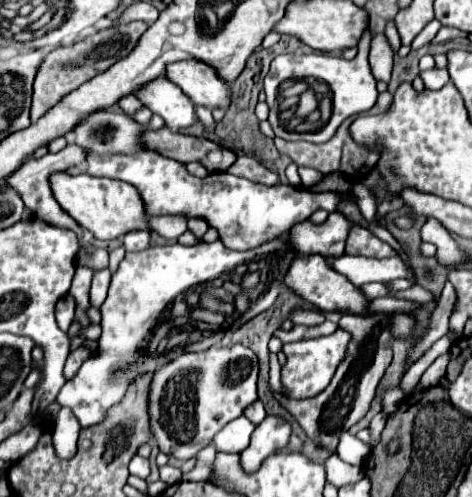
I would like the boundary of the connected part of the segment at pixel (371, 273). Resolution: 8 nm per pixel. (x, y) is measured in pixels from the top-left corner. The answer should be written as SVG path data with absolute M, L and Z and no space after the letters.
M342 255L338 259L328 257L326 259L332 269L346 275L352 283L358 287L372 281L392 281L398 277L410 277L408 269L404 267L404 261L400 257L390 259L370 259L370 257L354 257L354 255Z

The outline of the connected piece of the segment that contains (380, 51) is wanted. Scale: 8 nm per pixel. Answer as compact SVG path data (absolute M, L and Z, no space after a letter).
M376 35L370 45L370 69L376 81L390 81L392 71L392 49L386 41L386 35Z

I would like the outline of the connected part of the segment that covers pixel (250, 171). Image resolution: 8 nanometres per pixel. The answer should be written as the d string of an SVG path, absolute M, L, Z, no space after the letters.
M238 155L234 165L228 169L228 173L256 181L256 183L264 183L264 185L274 185L278 181L276 173L272 173L270 169L266 169L264 165L260 165L256 159L252 159L248 155Z

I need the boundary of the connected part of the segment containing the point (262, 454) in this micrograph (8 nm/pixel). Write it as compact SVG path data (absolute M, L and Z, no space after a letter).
M266 417L266 419L254 429L250 445L240 453L242 469L244 469L246 473L258 471L258 467L262 467L262 463L264 463L270 455L276 455L278 451L284 451L284 449L286 449L288 437L290 437L290 425L288 425L284 419L280 419L280 417Z

